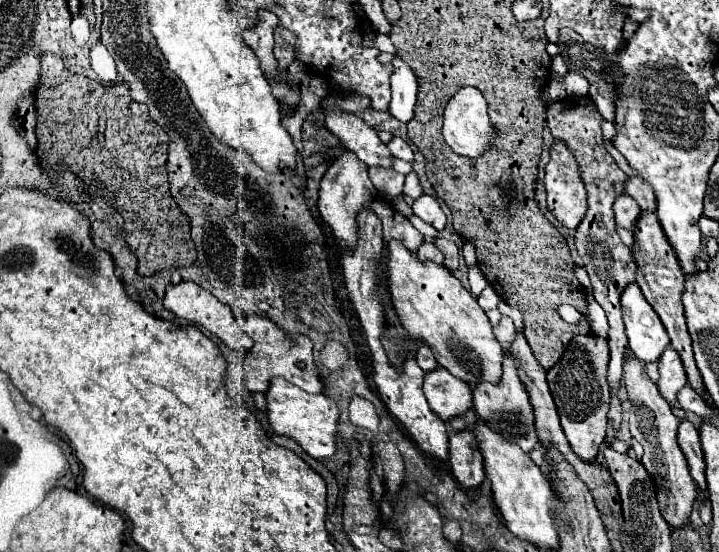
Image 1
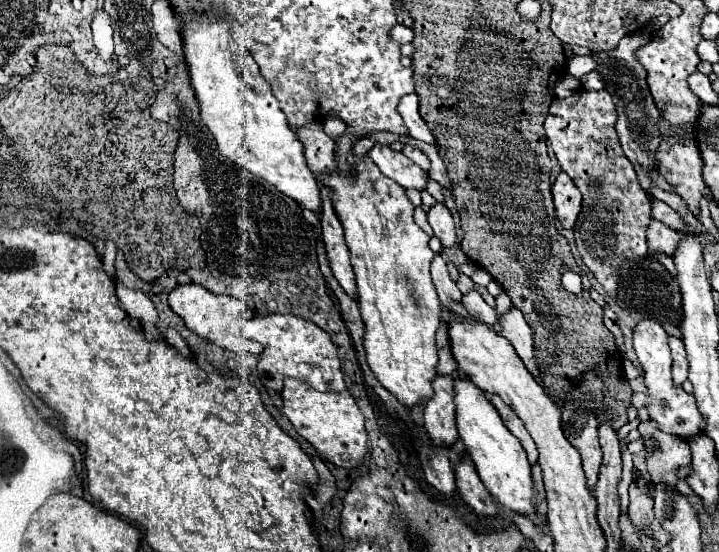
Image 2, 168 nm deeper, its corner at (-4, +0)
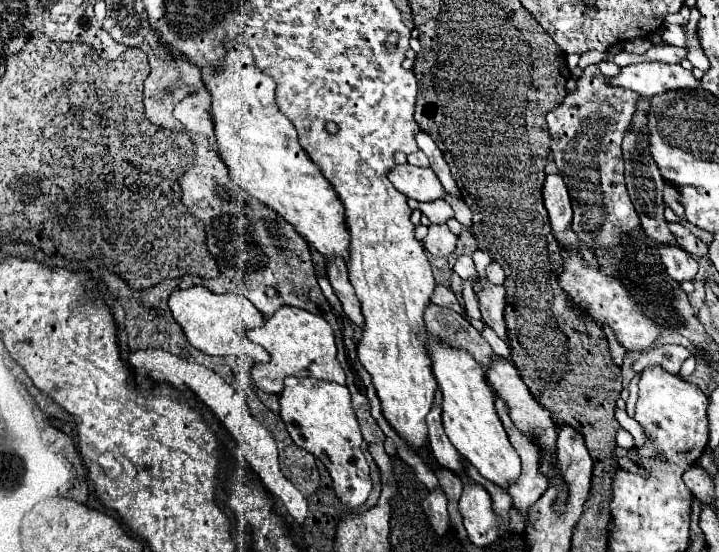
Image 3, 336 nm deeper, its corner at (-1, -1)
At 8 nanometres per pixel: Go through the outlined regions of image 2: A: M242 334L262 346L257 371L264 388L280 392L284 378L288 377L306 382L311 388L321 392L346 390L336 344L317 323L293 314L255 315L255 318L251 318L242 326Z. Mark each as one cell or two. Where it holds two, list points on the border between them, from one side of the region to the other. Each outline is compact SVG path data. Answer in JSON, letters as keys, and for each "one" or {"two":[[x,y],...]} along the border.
{"A":"one"}

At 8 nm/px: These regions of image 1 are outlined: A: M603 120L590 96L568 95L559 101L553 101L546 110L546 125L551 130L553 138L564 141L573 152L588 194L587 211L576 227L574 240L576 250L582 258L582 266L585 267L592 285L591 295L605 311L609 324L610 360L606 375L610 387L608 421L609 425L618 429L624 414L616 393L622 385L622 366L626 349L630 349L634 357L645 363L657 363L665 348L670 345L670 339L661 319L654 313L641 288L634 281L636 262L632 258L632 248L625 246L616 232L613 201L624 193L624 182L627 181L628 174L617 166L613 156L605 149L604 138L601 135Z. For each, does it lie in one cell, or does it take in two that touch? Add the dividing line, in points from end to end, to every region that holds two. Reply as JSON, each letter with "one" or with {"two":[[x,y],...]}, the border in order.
{"A":{"two":[[633,281],[622,290],[619,296],[627,347]]}}

